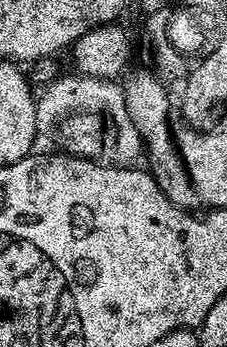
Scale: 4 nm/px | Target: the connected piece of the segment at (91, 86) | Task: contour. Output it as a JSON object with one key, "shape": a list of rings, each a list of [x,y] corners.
{"shape":[[[68,73],[62,79],[57,79],[45,92],[39,95],[39,123],[42,128],[49,127],[53,122],[64,120],[67,113],[98,113],[97,111],[109,111],[113,123],[117,126],[117,155],[118,160],[133,161],[143,151],[140,135],[133,128],[133,122],[129,120],[129,110],[125,107],[125,92],[116,82],[107,79],[91,79],[78,77]]]}

